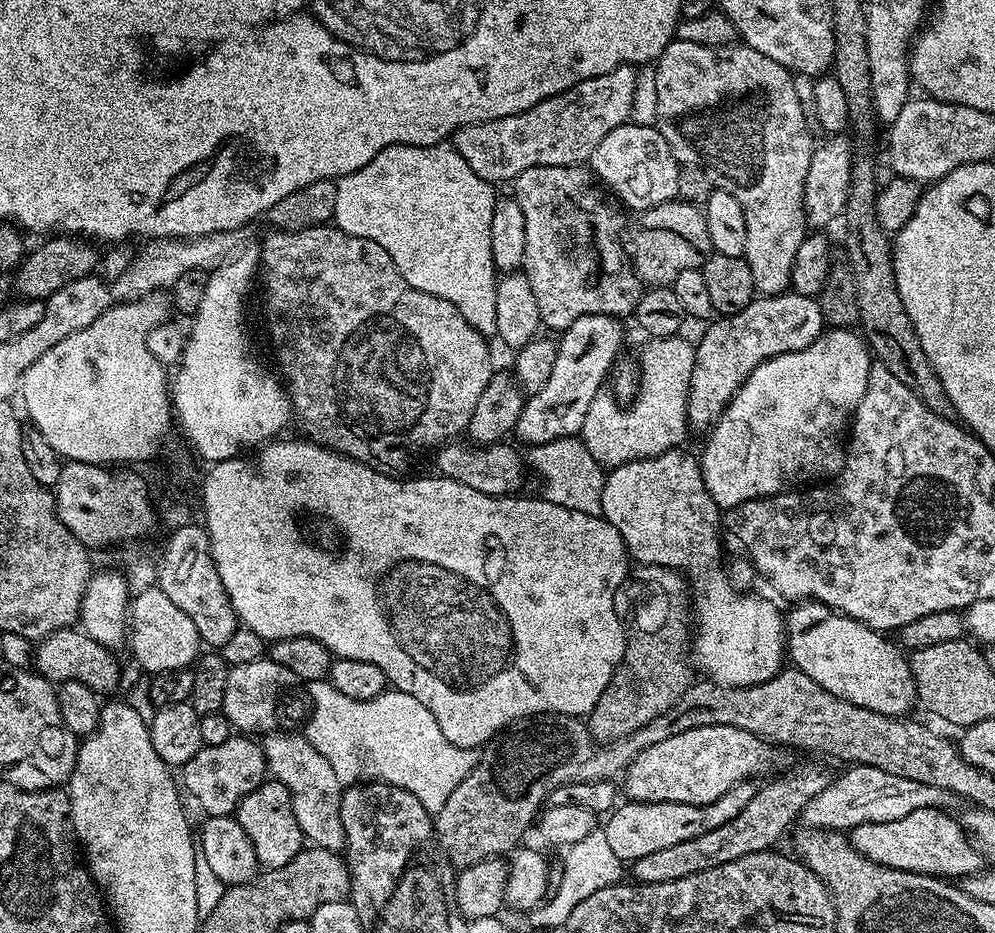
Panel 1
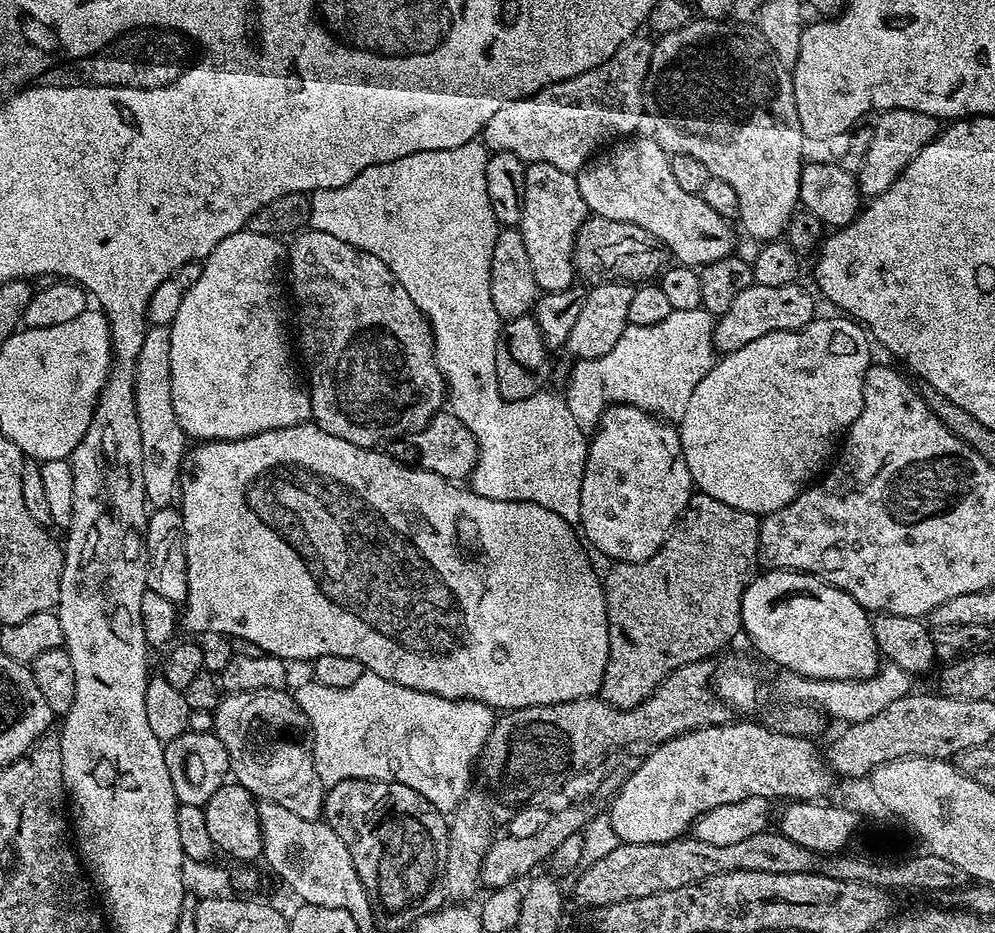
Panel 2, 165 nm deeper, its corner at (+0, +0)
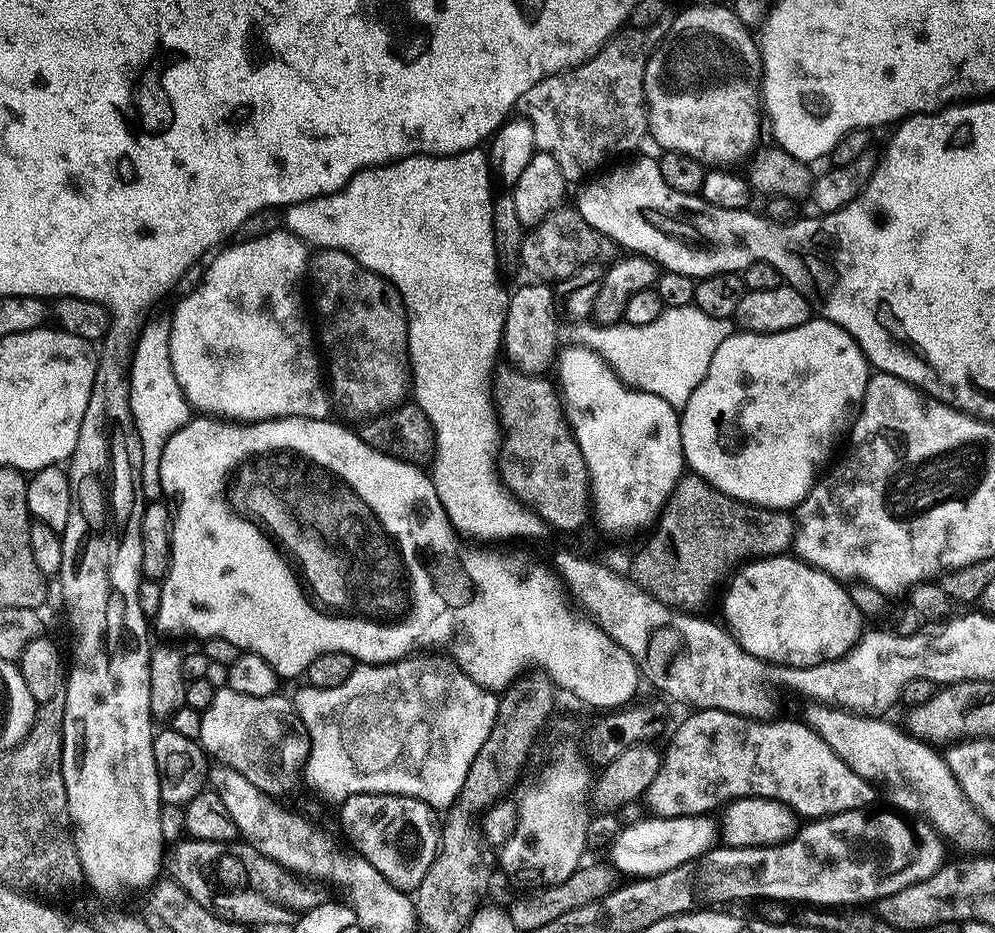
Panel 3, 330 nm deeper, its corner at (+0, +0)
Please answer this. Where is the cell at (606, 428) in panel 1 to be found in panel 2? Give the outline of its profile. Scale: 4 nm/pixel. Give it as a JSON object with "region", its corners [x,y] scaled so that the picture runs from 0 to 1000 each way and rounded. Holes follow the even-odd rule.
{"region":[[[708,330],[675,333],[673,341],[669,341],[666,345],[661,345],[661,349],[637,349],[636,347],[632,347],[629,354],[625,354],[625,362],[621,362],[621,367],[617,367],[615,374],[610,379],[605,379],[605,384],[579,386],[576,389],[575,400],[571,403],[571,420],[569,419],[571,438],[573,439],[573,444],[577,444],[577,452],[581,452],[581,457],[588,465],[594,464],[599,456],[603,453],[605,444],[611,438],[612,433],[632,433],[638,437],[644,437],[646,442],[656,443],[672,452],[683,451],[685,444],[689,444],[689,435],[693,432],[693,422],[697,422],[697,414],[702,414],[702,409],[706,409],[706,405],[710,405],[710,401],[716,395],[718,389],[717,350],[718,341]]]}

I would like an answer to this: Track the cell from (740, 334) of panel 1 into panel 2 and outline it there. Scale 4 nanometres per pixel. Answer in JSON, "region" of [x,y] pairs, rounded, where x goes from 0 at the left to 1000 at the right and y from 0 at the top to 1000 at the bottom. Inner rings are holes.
{"region":[[[757,302],[746,315],[742,315],[742,320],[719,344],[716,354],[716,367],[719,376],[724,379],[731,379],[750,371],[750,367],[758,367],[758,362],[766,362],[775,356],[801,356],[808,352],[821,338],[820,326],[816,323],[816,317],[808,309],[803,309],[803,303],[787,304],[786,307],[766,307]]]}

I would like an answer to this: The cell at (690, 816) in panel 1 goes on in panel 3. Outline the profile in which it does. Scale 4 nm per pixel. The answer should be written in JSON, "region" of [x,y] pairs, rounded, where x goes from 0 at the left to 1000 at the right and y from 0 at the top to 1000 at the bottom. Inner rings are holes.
{"region":[[[713,759],[692,764],[680,778],[671,803],[666,803],[661,831],[651,844],[649,859],[658,874],[706,875],[715,871],[715,866],[751,853],[781,857],[792,863],[804,877],[837,875],[875,863],[877,841],[858,830],[858,825],[854,825],[854,821],[850,821],[850,817],[846,817],[846,812],[842,812],[834,800],[830,800],[828,792],[803,771],[757,770]]]}

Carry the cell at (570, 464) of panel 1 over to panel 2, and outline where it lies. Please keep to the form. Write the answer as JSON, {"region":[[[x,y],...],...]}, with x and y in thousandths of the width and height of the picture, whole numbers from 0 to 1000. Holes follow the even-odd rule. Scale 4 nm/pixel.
{"region":[[[481,149],[456,161],[436,161],[412,165],[396,174],[377,176],[360,191],[339,202],[321,202],[312,210],[313,248],[332,251],[392,285],[392,294],[408,307],[416,328],[424,332],[438,364],[438,391],[448,413],[452,439],[476,465],[480,474],[480,495],[472,511],[474,526],[484,534],[524,536],[561,551],[573,563],[583,561],[585,512],[589,504],[592,468],[577,452],[566,423],[555,424],[551,433],[510,429],[501,418],[496,379],[505,350],[492,319],[492,281],[501,241],[488,208],[488,174],[492,164]]]}

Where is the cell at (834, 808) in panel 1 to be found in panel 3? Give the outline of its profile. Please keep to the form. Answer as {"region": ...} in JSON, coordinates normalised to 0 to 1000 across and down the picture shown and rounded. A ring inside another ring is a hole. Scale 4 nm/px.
{"region":[[[652,874],[652,879],[639,879],[635,884],[624,886],[623,892],[615,899],[614,905],[609,910],[610,925],[624,940],[646,941],[649,939],[660,939],[669,937],[669,932],[677,932],[677,928],[685,928],[697,920],[702,920],[708,913],[712,913],[718,908],[722,898],[721,884],[711,874],[706,875],[660,875]]]}

